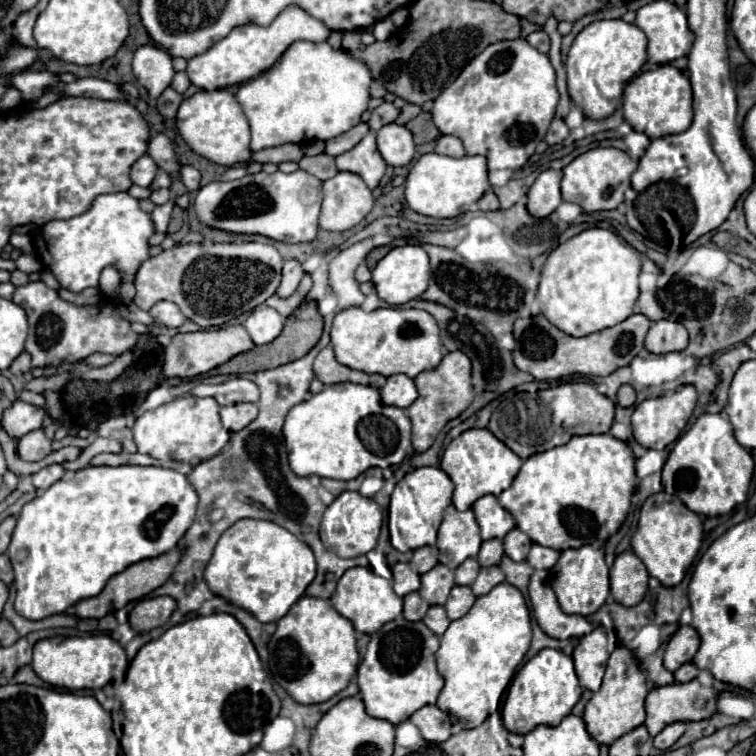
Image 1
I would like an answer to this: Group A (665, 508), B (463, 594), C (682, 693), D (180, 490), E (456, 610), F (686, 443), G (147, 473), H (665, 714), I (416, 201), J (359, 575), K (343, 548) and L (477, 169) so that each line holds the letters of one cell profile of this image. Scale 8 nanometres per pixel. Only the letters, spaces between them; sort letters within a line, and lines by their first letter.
A
B E
C H
D G
F
I L
J
K

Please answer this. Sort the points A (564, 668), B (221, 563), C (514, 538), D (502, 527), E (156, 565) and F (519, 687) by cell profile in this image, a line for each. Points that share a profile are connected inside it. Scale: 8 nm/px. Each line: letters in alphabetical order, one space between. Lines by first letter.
A F
B
C
D
E

